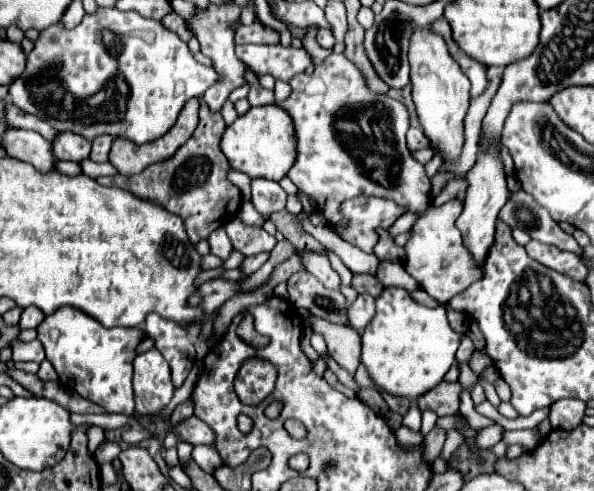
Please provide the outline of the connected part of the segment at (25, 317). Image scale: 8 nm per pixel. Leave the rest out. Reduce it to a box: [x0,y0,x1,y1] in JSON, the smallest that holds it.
[21,307,43,329]

